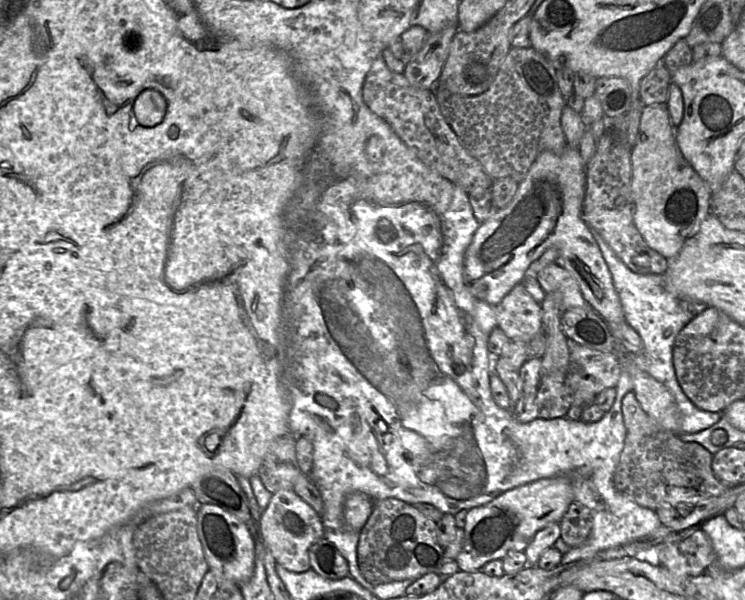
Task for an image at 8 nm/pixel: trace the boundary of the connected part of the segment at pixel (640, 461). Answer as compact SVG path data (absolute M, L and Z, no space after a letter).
M633 392L624 396L622 413L626 438L613 476L614 486L621 494L655 511L661 506L676 507L679 503L697 506L729 489L713 472L713 454L701 444L685 442L680 434L661 426L643 410Z

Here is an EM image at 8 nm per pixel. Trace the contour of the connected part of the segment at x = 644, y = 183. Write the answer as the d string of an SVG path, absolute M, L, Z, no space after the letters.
M666 104L645 106L631 155L631 192L635 203L634 224L650 248L667 260L700 229L710 213L711 190L684 158Z

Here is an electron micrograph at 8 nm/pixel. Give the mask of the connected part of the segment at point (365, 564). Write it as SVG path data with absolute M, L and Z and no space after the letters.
M387 498L375 502L372 514L360 532L357 558L360 572L366 580L372 584L387 584L438 572L444 562L444 548L439 542L435 521L423 515L414 505L399 499Z

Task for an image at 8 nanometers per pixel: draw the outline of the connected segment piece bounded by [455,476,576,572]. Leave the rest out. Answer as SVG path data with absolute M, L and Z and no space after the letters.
M556 476L512 488L485 505L469 509L464 527L464 545L455 559L459 569L464 572L478 571L491 560L503 559L509 551L524 551L539 530L552 523L560 523L575 500L570 479Z

